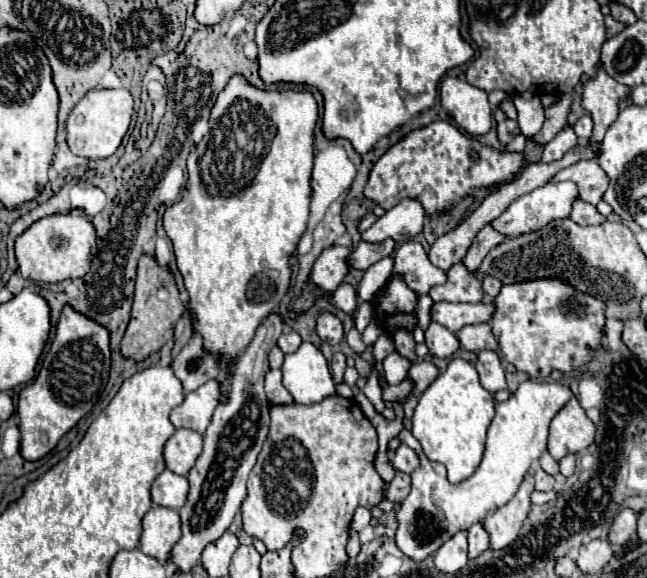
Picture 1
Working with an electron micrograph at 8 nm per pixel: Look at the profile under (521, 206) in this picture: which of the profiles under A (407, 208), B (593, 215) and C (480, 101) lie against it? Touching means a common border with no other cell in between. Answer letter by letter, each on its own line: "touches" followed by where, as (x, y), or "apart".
A: apart
B: touches (572, 207)
C: apart

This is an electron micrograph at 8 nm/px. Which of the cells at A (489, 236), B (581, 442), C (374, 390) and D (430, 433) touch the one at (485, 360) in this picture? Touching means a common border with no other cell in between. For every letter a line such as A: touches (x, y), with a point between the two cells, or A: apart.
A: apart
B: apart
C: apart
D: touches (479, 380)

